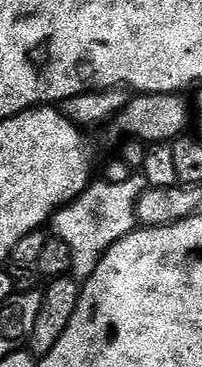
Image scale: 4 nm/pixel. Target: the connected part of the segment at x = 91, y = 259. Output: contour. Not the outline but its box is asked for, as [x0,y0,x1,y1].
[52,173,146,281]

